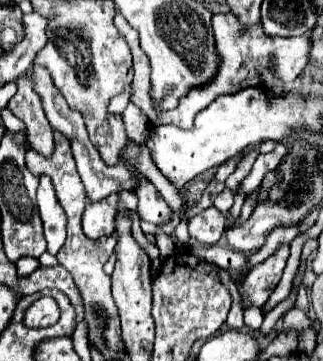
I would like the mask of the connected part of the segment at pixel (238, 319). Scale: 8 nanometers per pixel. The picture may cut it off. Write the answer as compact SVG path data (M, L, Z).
M219 269L219 276L226 288L231 292L232 305L226 319L229 329L240 330L244 326L243 309L241 308L241 297L236 284L229 278L225 269Z

